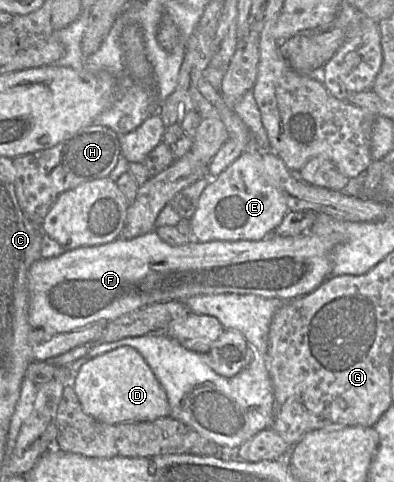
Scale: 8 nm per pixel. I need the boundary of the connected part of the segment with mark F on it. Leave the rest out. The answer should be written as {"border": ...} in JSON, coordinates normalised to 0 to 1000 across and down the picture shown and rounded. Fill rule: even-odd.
{"border":[[[388,477],[365,488],[335,494],[299,496],[269,506],[241,510],[211,510],[183,519],[168,519],[155,529],[135,535],[104,535],[94,539],[76,554],[74,560],[74,641],[71,662],[84,683],[112,683],[122,691],[157,691],[198,680],[216,678],[244,668],[277,668],[315,651],[343,645],[358,637],[429,624],[462,624],[480,616],[515,610],[563,610],[563,608],[599,608],[599,610],[642,610],[675,618],[698,618],[711,622],[736,622],[797,604],[815,591],[840,566],[843,552],[843,521],[848,512],[865,498],[860,483],[843,483],[835,488],[807,490],[784,481],[774,481],[756,490],[708,490],[698,481],[683,485],[662,498],[599,498],[599,500],[563,500],[541,498],[530,502],[505,502],[482,496],[475,504],[457,510],[434,510],[416,502],[398,483]]]}

